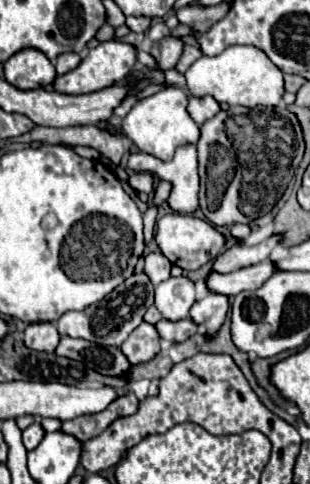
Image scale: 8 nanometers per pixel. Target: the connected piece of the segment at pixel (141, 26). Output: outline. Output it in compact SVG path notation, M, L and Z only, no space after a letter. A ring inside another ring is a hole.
M127 16L127 18L125 18L125 24L127 24L127 28L129 28L131 32L147 32L147 28L149 28L151 20L149 20L149 18L145 18L145 16L141 16L141 18Z

